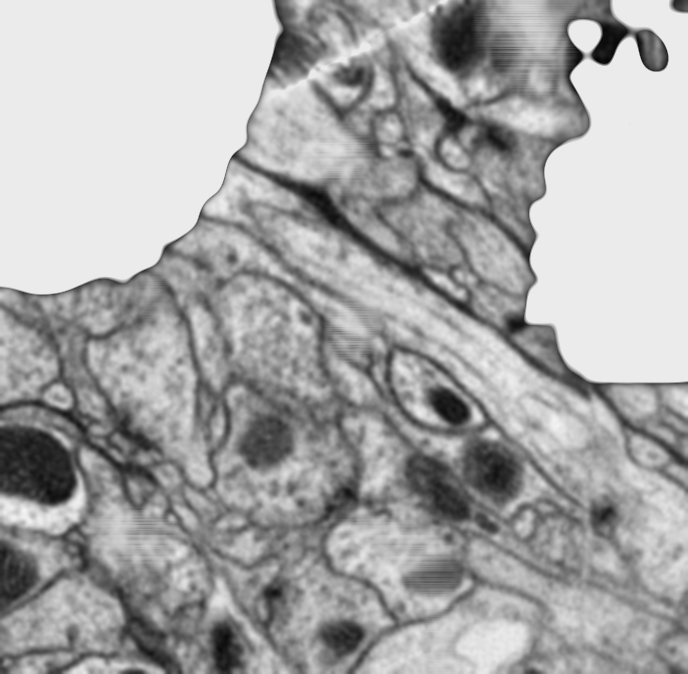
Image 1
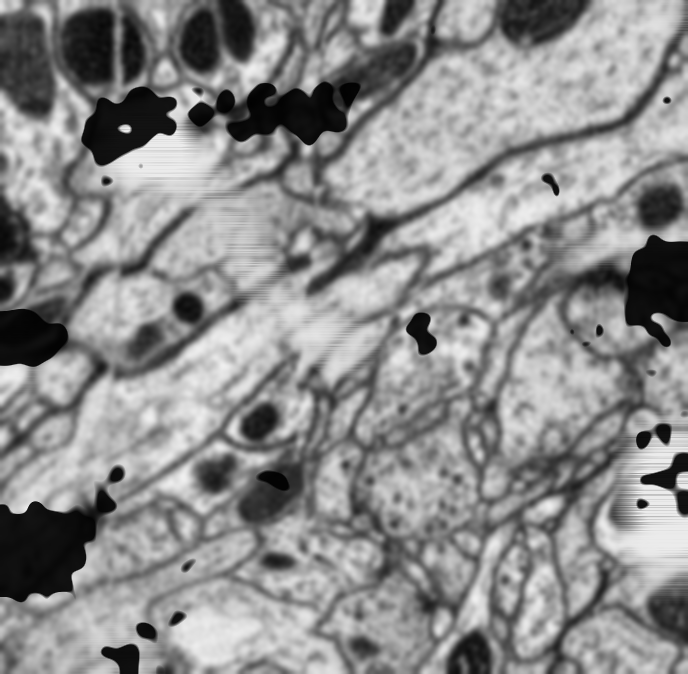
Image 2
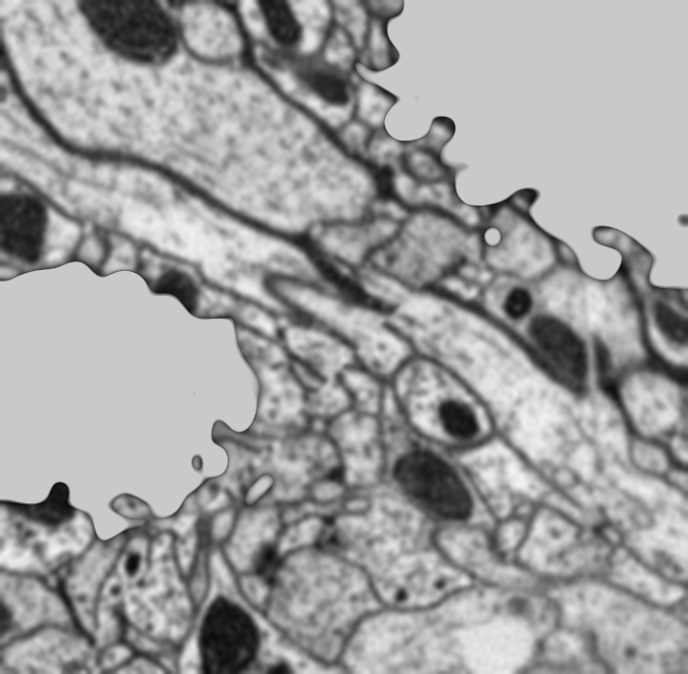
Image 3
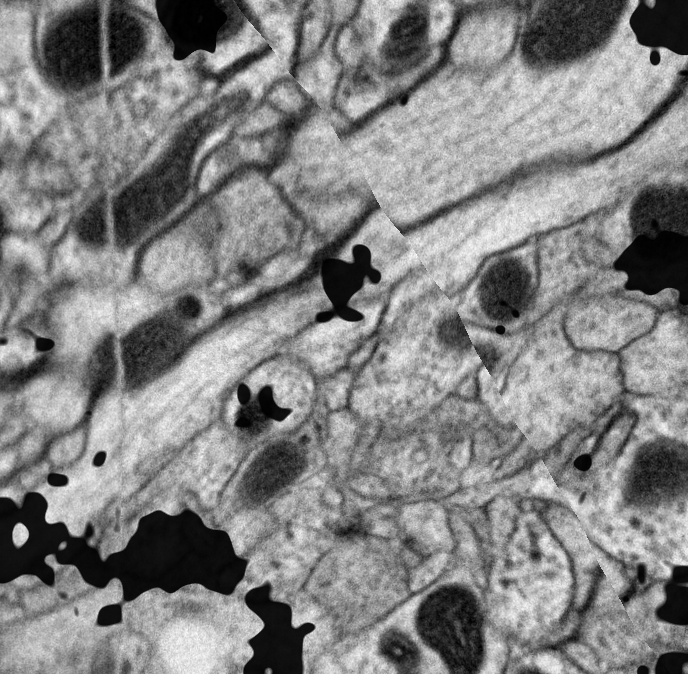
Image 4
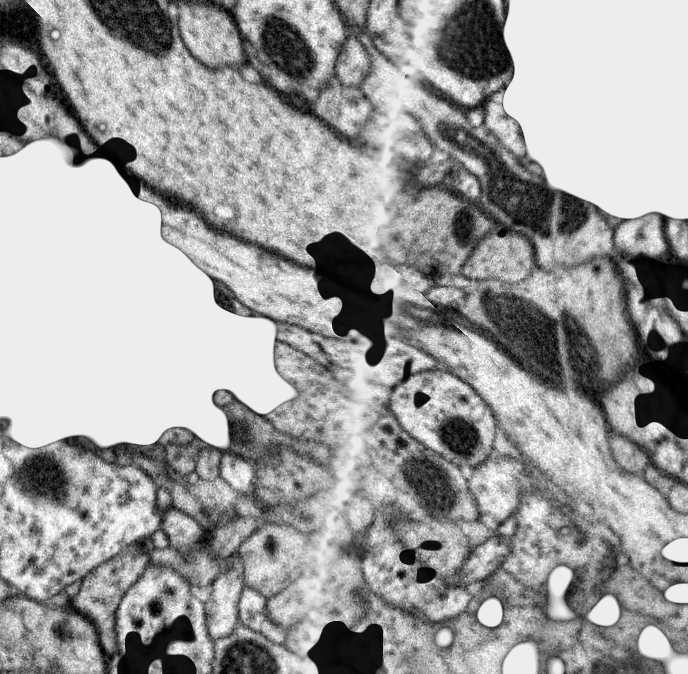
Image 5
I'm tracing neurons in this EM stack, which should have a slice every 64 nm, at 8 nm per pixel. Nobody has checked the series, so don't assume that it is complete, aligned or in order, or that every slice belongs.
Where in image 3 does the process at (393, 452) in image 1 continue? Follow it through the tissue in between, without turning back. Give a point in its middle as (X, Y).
(355, 431)

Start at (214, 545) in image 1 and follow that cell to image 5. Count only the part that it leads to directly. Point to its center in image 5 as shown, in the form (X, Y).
(271, 557)

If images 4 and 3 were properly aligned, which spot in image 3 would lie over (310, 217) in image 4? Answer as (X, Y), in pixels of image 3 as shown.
(368, 252)

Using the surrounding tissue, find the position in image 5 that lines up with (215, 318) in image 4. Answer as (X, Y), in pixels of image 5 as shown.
(465, 310)

